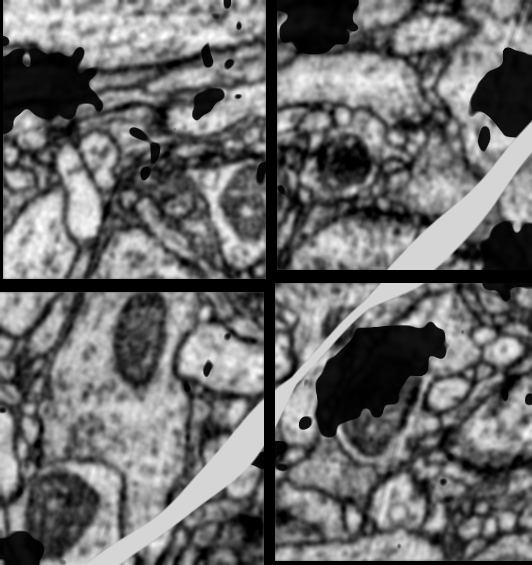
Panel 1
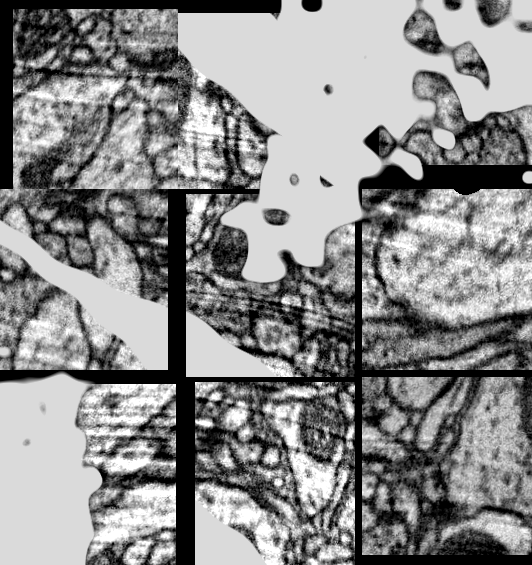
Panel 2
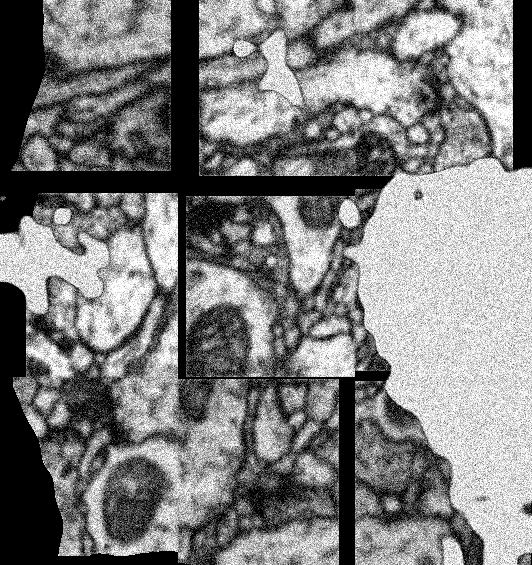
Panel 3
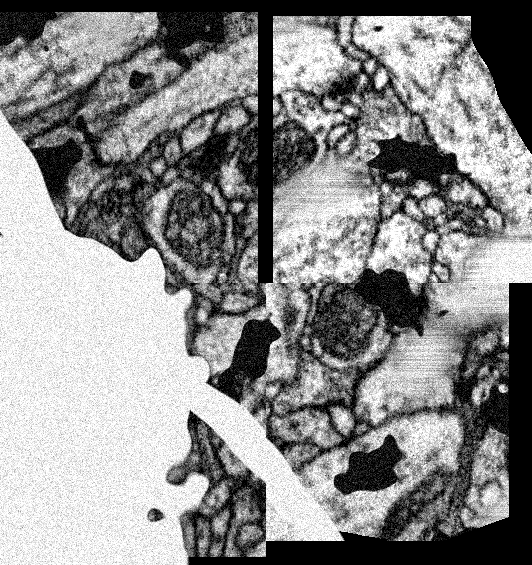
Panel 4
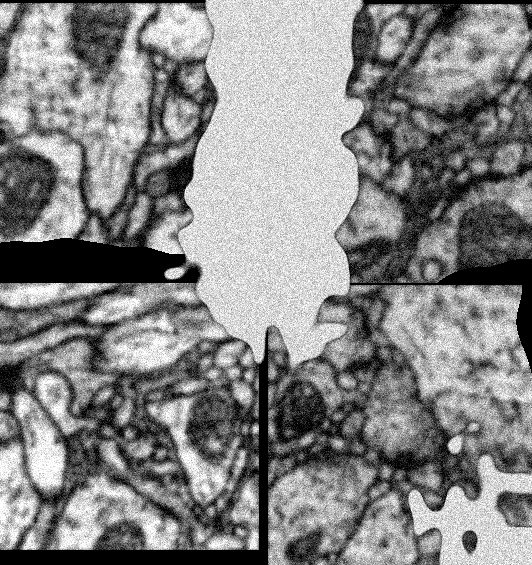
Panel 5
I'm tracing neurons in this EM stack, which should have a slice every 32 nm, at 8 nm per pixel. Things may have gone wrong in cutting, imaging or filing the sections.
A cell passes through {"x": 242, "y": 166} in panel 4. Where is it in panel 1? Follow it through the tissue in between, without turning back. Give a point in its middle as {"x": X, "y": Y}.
{"x": 353, "y": 156}

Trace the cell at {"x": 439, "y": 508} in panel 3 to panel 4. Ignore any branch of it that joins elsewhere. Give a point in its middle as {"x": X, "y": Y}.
{"x": 391, "y": 387}

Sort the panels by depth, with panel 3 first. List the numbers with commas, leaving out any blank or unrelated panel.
3, 2, 5, 1, 4

